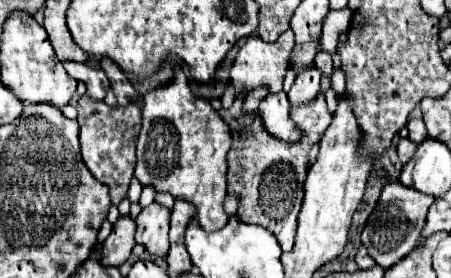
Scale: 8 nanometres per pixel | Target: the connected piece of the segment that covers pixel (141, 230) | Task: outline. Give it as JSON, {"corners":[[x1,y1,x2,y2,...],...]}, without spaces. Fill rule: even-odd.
{"corners":[[159,203,143,207,137,217,137,243,143,243,153,255,167,255,169,251,169,217,171,211]]}

